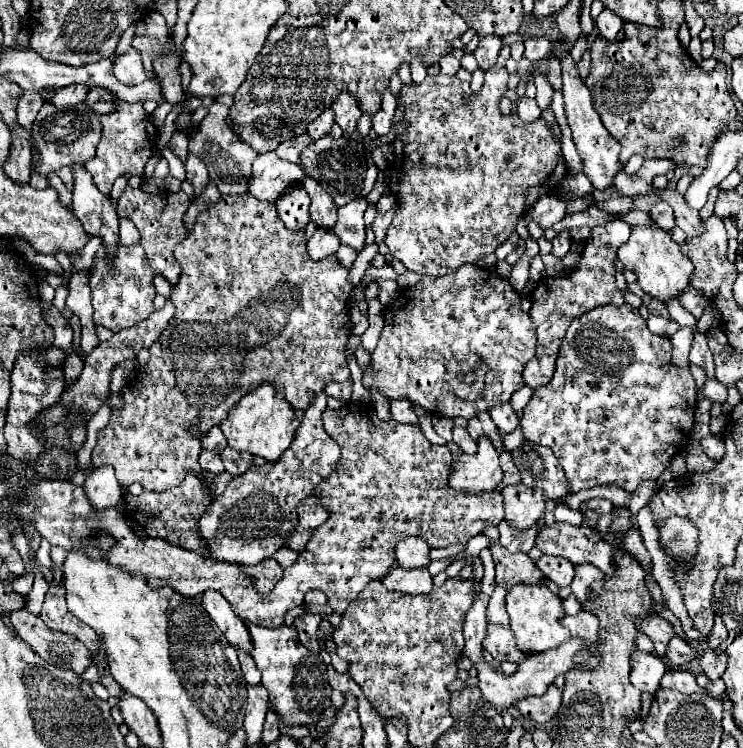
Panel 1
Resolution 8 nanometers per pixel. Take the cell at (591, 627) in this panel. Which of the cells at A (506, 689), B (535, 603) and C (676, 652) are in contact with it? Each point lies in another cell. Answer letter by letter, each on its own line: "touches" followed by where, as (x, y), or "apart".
A: touches (583, 639)
B: touches (565, 625)
C: apart

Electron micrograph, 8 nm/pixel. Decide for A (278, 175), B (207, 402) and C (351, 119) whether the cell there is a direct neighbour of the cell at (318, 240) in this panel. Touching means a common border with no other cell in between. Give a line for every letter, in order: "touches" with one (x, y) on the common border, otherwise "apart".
A: apart
B: touches (312, 257)
C: apart

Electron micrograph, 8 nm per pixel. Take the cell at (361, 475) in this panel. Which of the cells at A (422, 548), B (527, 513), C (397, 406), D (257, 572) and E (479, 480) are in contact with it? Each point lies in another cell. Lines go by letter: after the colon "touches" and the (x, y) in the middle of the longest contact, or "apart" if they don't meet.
A: touches (409, 537)
B: touches (503, 504)
C: touches (404, 422)
D: touches (270, 590)
E: touches (465, 490)

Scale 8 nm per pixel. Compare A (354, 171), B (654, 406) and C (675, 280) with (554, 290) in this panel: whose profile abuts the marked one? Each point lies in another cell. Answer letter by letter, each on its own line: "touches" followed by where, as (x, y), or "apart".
A: apart
B: touches (566, 332)
C: touches (625, 243)

